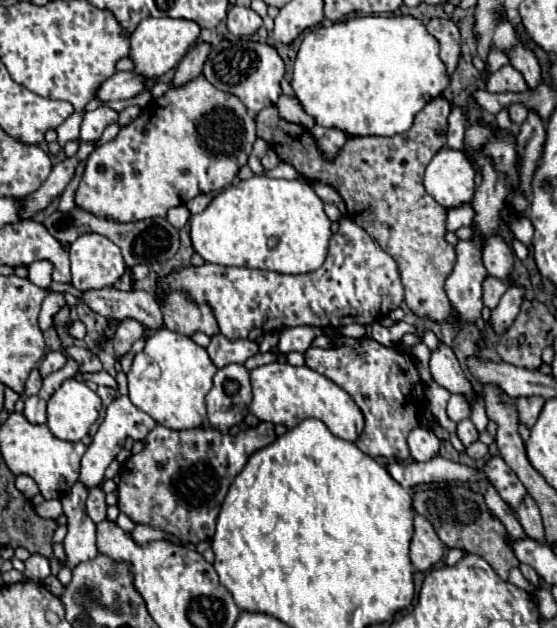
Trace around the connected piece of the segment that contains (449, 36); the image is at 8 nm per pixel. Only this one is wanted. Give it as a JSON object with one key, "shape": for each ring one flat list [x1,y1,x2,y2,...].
{"shape":[[430,19,428,31,440,41,440,59,446,63,446,69,454,73,460,59,460,31,450,19]]}

